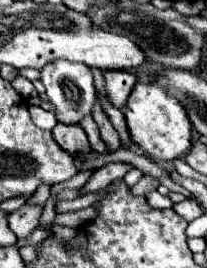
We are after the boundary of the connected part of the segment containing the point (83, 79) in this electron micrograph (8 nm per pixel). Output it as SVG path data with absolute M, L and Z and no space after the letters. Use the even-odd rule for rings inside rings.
M57 59L41 69L41 81L45 85L45 93L49 103L55 109L55 119L57 123L63 125L79 125L85 115L91 115L93 103L95 103L95 87L93 87L93 75L87 65Z

